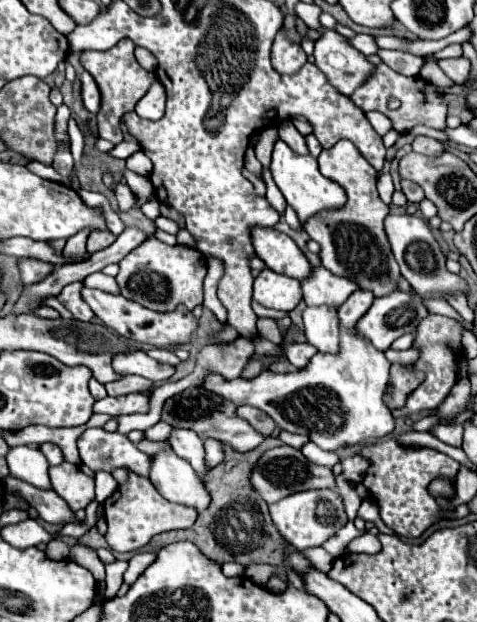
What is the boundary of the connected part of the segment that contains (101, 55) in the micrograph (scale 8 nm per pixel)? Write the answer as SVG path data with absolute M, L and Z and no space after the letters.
M122 40L118 42L114 48L104 50L104 52L92 52L86 50L80 54L80 64L84 66L86 72L92 74L92 78L98 84L100 96L102 96L102 104L100 110L96 114L96 122L98 122L98 134L104 140L110 140L112 144L120 144L122 142L122 130L120 130L120 122L122 116L126 112L132 112L136 102L148 92L150 84L156 80L154 74L146 72L134 58L134 44L130 40Z

